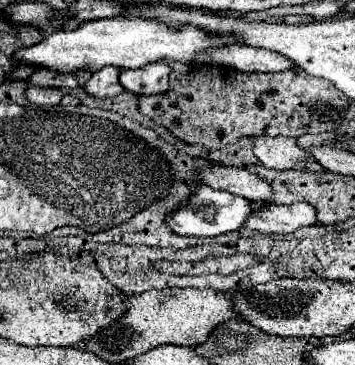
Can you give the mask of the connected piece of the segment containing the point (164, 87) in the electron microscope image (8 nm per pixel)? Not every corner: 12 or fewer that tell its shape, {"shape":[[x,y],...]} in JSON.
{"shape":[[171,66],[121,70],[119,84],[137,96],[169,90]]}

